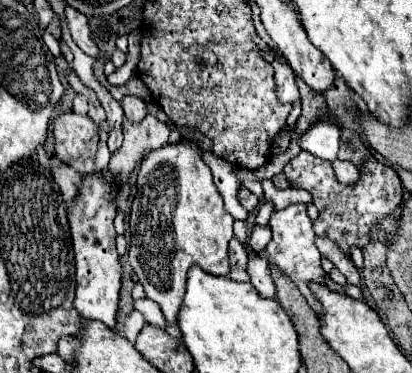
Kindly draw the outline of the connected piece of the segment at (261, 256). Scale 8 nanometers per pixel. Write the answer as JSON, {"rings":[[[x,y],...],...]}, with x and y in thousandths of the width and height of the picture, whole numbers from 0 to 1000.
{"rings":[[[704,547],[689,563],[660,568],[655,579],[655,606],[660,606],[660,649],[646,660],[641,676],[626,676],[621,686],[612,686],[602,697],[602,735],[607,735],[607,756],[612,767],[631,783],[631,794],[641,799],[665,799],[670,794],[670,772],[665,756],[655,745],[655,724],[650,708],[670,708],[718,767],[723,777],[738,788],[738,799],[748,804],[752,826],[777,842],[777,810],[762,799],[762,788],[752,783],[752,761],[782,761],[791,767],[791,745],[796,735],[782,724],[782,681],[767,665],[767,627],[757,617],[757,590],[743,574],[743,547]]]}

